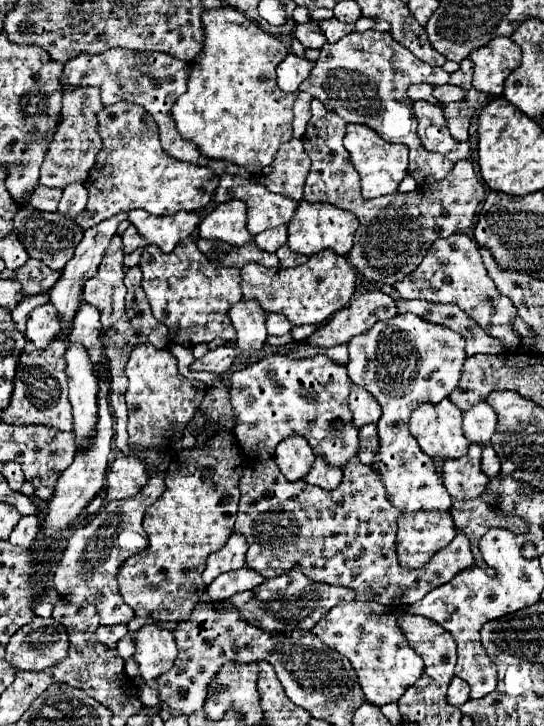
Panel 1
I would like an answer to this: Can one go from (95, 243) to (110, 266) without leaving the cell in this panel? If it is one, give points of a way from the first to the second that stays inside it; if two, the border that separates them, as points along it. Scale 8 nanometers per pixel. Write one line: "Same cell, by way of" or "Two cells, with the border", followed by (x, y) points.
Two cells, with the border (83, 301), (82, 290), (86, 280), (96, 275), (106, 248), (110, 245), (114, 234), (117, 234)

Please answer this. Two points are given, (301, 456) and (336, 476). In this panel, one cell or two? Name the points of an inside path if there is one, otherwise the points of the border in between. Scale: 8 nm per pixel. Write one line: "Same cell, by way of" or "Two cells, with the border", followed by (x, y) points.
Two cells, with the border (303, 480), (306, 477), (306, 474), (308, 474), (309, 469), (312, 469), (312, 466), (314, 465), (314, 462), (317, 458), (317, 454)

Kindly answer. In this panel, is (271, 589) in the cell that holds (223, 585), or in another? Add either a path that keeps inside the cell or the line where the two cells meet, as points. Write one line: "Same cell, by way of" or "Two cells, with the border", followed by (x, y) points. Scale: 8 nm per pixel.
Two cells, with the border (219, 603), (228, 601), (232, 596), (240, 592), (253, 590), (267, 579)

